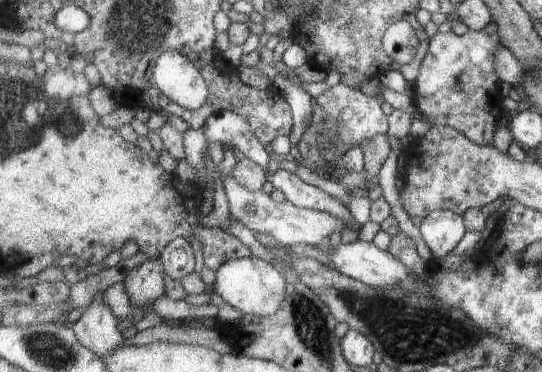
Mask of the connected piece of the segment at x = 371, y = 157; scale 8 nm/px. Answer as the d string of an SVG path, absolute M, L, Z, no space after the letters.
M377 135L373 139L367 139L360 146L364 154L364 169L362 175L365 179L363 191L354 189L350 191L353 195L363 195L369 191L373 185L379 185L379 169L383 167L383 163L387 161L387 157L391 155L391 143L386 135Z

